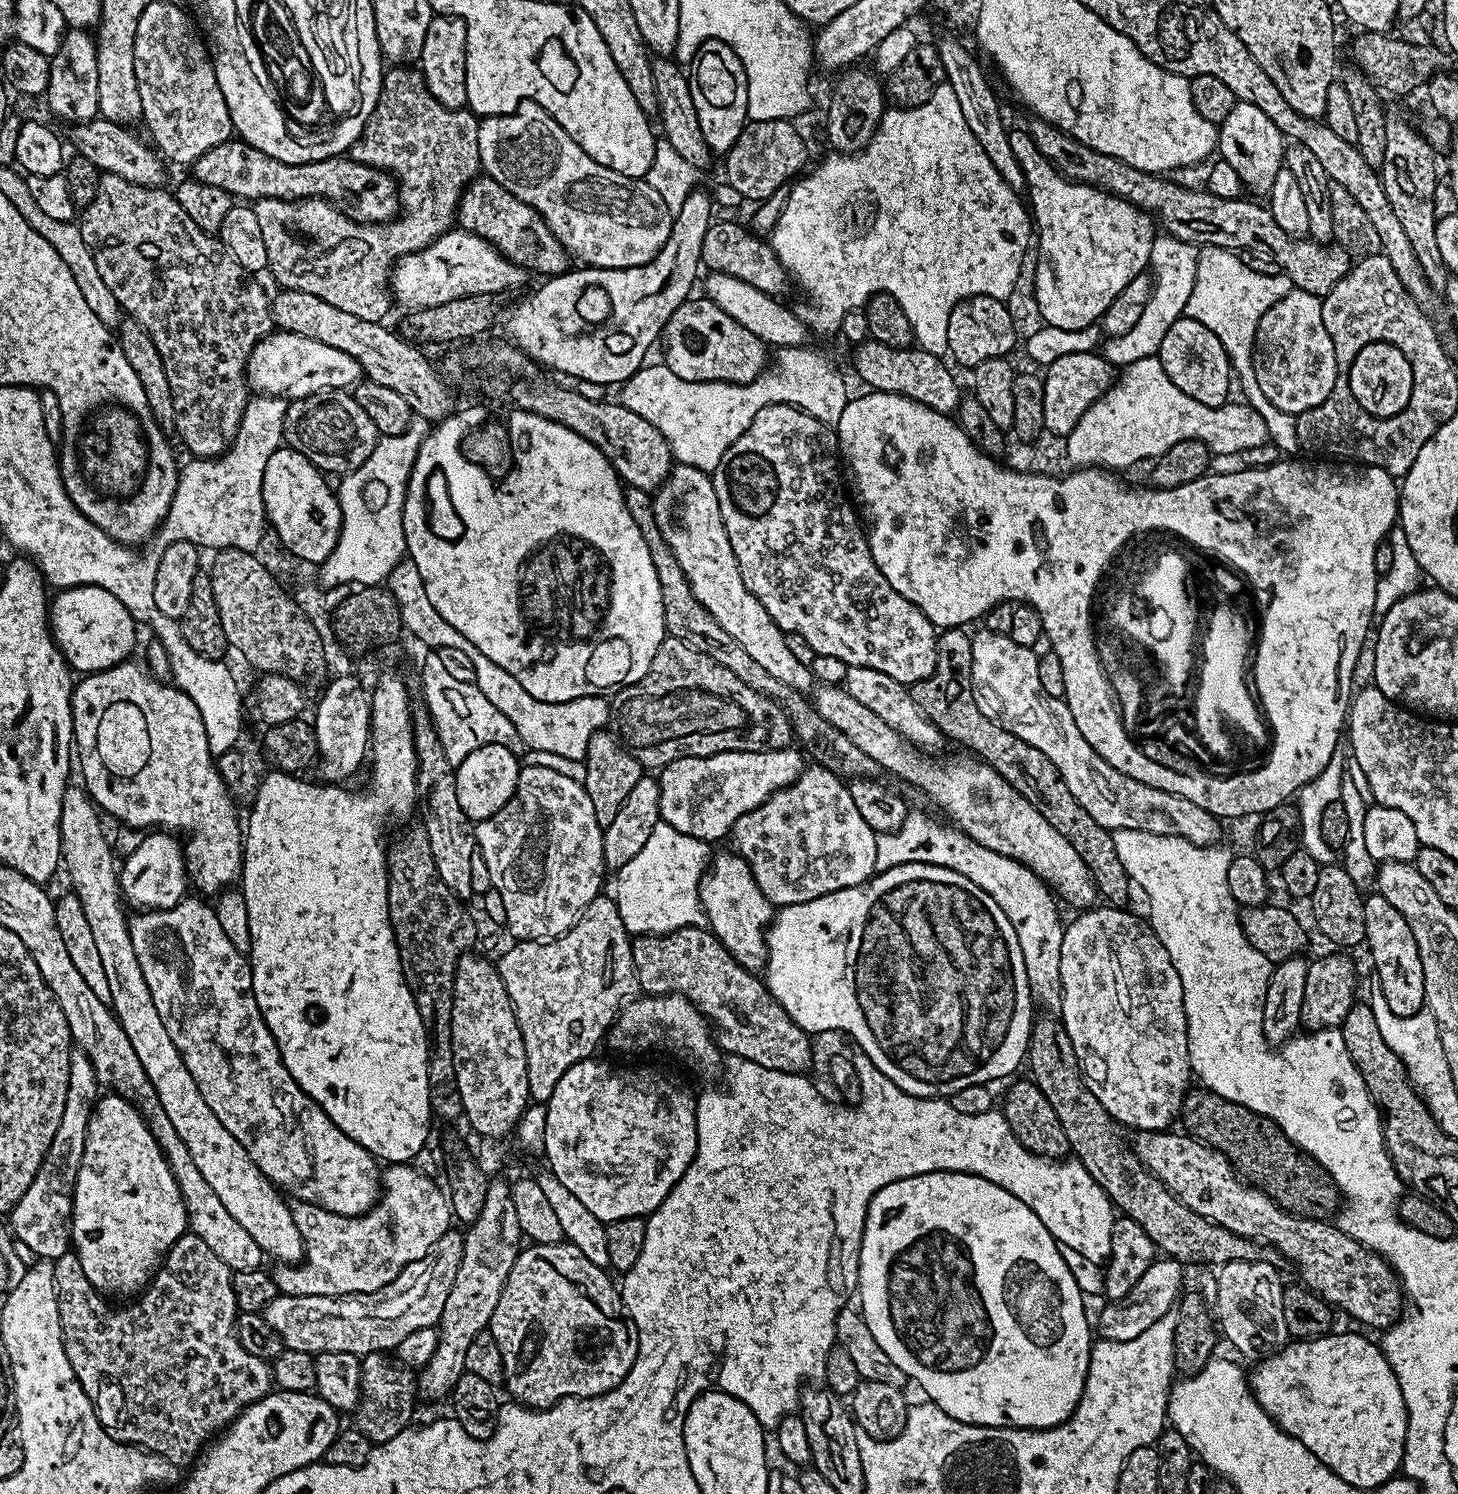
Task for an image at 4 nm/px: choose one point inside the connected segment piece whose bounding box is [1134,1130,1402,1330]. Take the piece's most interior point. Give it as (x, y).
(1346, 1275)

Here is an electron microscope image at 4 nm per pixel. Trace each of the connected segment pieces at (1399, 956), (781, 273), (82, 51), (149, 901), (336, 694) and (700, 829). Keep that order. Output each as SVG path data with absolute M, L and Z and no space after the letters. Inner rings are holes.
M1368 894L1364 896L1364 921L1366 948L1372 951L1372 964L1376 967L1374 976L1382 982L1382 994L1390 1010L1399 1016L1421 1011L1425 1007L1422 958L1418 954L1418 942L1414 942L1414 934L1410 926L1406 926L1406 918L1402 918L1386 898Z
M724 220L721 222L713 222L706 230L706 238L702 238L702 258L701 265L709 273L721 272L730 278L738 278L742 282L746 282L750 286L754 286L758 290L762 290L767 296L783 297L783 292L788 288L788 280L790 281L790 273L784 267L782 261L776 257L775 250L772 249L771 243L767 239L761 238L747 227L744 228L740 224L735 224L732 220Z
M68 30L65 31L62 42L58 50L50 59L52 66L50 68L50 86L46 93L48 108L60 120L69 120L69 125L75 126L85 124L88 120L97 119L100 103L98 102L98 54L96 53L97 41L92 40L87 31Z
M156 830L145 836L148 837L122 860L118 872L120 891L129 905L137 904L135 907L140 910L173 908L179 900L185 899L187 892L184 891L190 888L188 864L184 860L181 841L164 830Z
M336 676L332 681L329 679L323 685L324 693L316 704L316 750L319 756L318 769L320 768L319 779L324 782L344 782L347 776L352 776L360 768L360 763L365 763L370 752L370 733L372 731L372 705L369 693L364 692L360 680L356 676Z
M789 746L779 748L778 750L766 750L765 752L723 752L722 754L714 754L713 756L683 756L674 762L667 764L665 768L659 769L658 779L660 782L660 818L661 821L670 826L674 826L674 830L678 830L682 834L690 834L690 838L698 838L705 842L713 842L712 840L720 840L731 833L732 827L738 822L738 818L742 818L742 814L753 812L758 806L762 806L771 798L775 792L782 790L786 786L790 786L799 778L800 773L806 767L806 761L795 752L795 747Z

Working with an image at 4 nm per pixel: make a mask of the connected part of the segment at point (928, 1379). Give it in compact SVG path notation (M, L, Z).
M927 1172L898 1182L882 1186L874 1194L868 1207L864 1233L860 1243L860 1265L858 1266L859 1311L864 1314L870 1334L874 1334L878 1346L894 1361L894 1366L912 1383L925 1392L927 1399L937 1404L950 1418L961 1420L964 1424L981 1424L995 1428L1053 1428L1068 1420L1078 1406L1084 1383L1088 1377L1088 1363L1094 1343L1094 1328L1084 1309L1085 1293L1081 1292L1070 1266L1060 1253L1050 1230L1042 1226L1038 1214L1026 1206L1014 1194L1002 1190L994 1182L969 1172Z

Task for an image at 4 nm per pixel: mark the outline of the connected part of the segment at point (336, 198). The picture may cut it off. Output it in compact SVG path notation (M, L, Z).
M229 138L206 150L202 158L190 165L190 172L200 183L226 190L240 202L255 202L266 198L326 200L329 204L343 206L349 218L360 224L387 224L389 220L397 219L402 208L400 190L392 173L359 164L347 155L331 156L305 164L287 164L262 154L262 150L239 138Z

